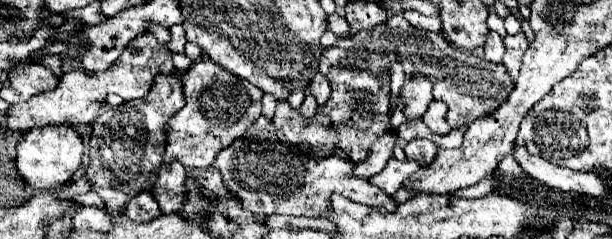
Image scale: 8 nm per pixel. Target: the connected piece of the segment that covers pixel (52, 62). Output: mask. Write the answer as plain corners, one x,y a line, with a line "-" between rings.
39,54
39,58
31,58
31,60
37,62
37,64
41,64
41,66
45,66
45,68
49,68
57,78
63,74
63,72
61,72
61,58
59,58
59,56
53,56
53,54
49,54
49,56
43,54
43,56
41,56
41,54

